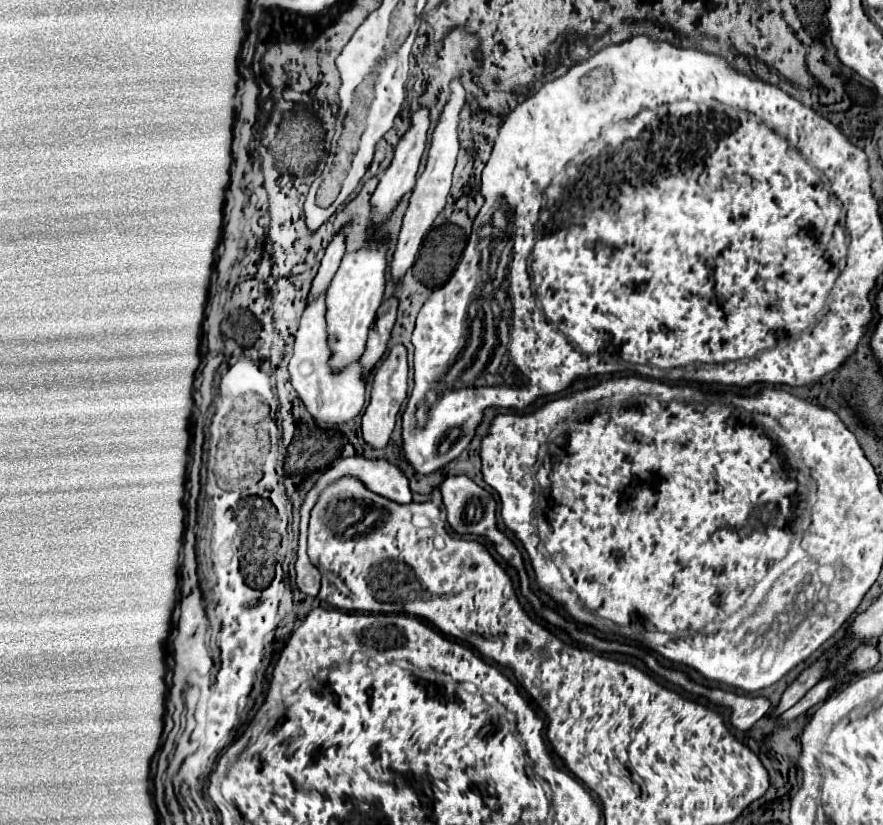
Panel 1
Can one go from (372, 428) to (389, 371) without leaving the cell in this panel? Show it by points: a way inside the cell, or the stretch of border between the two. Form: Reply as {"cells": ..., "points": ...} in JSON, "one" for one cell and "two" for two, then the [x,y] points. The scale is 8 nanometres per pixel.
{"cells":"one","points":[[385,376]]}

